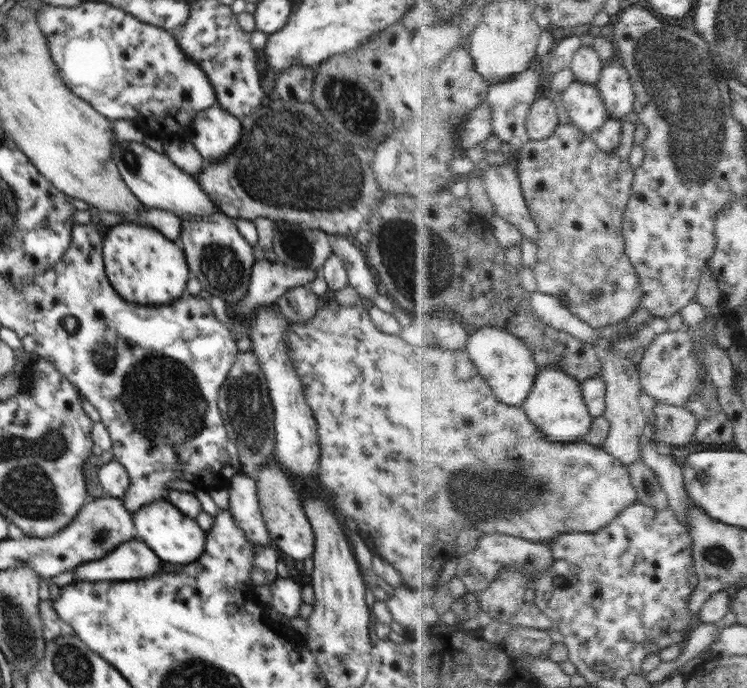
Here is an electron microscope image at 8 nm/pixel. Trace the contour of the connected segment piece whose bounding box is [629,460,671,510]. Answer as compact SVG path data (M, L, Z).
M646 461L635 462L629 469L640 496L639 502L659 510L671 506L669 495L664 491L657 472Z

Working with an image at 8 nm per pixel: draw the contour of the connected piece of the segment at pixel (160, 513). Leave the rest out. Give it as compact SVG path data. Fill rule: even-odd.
M162 498L145 504L132 514L136 534L142 542L156 552L156 556L164 562L172 564L188 564L200 558L205 549L206 532L200 528L195 519L180 512L170 501Z

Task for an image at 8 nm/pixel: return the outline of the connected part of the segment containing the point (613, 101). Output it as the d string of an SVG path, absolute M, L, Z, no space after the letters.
M620 61L605 67L597 86L607 101L612 118L624 119L630 112L636 111L635 86L630 71Z

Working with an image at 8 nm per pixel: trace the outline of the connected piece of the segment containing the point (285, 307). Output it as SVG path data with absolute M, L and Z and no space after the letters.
M303 286L287 290L276 302L280 314L288 321L301 323L312 318L318 310L318 295Z

